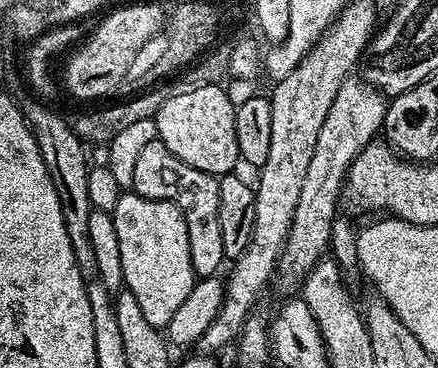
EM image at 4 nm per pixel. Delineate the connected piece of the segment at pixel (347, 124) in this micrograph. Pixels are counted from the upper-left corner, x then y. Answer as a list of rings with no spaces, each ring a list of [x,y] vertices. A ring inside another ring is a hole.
[[[349,78],[342,82],[338,94],[334,98],[334,106],[330,106],[330,114],[326,114],[326,122],[322,122],[322,130],[318,130],[318,143],[314,146],[314,158],[310,158],[310,167],[306,169],[306,179],[302,185],[302,194],[298,197],[298,210],[294,210],[294,222],[290,226],[290,234],[284,243],[280,260],[276,263],[275,279],[280,279],[284,288],[295,289],[303,281],[304,275],[317,264],[329,251],[332,242],[332,223],[338,219],[336,203],[342,197],[342,187],[348,174],[348,167],[367,144],[373,143],[381,135],[384,126],[384,110],[386,97],[383,92],[372,87],[367,79]]]

